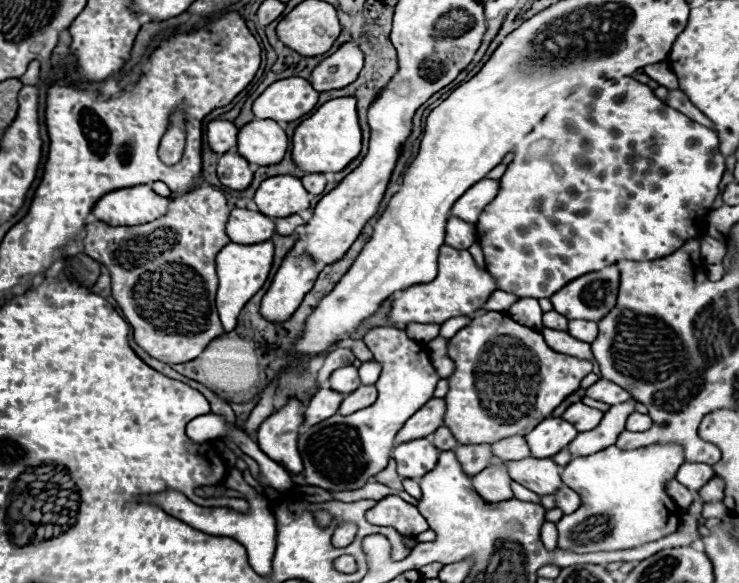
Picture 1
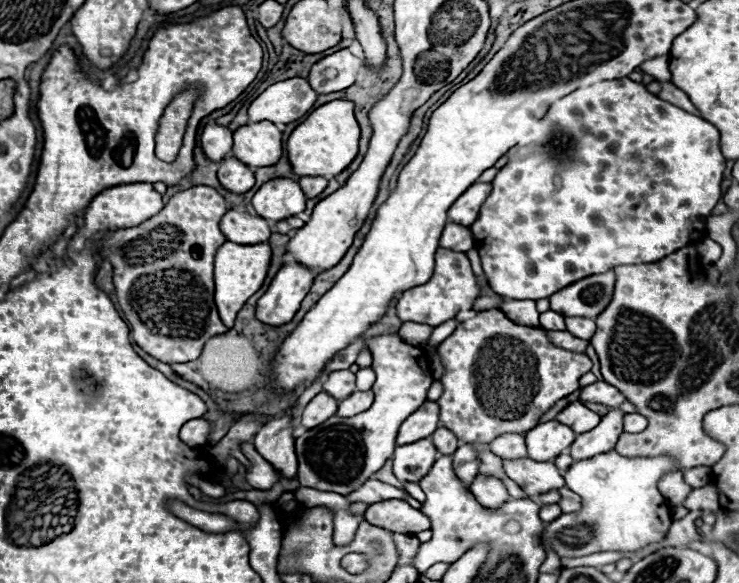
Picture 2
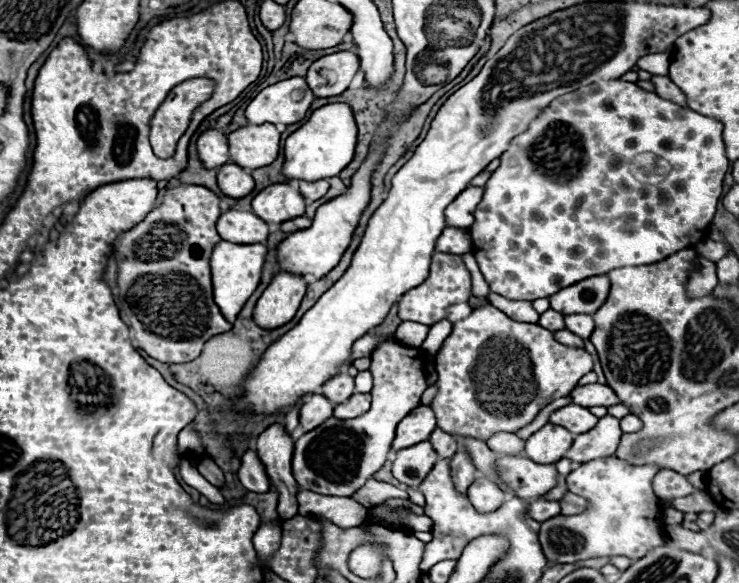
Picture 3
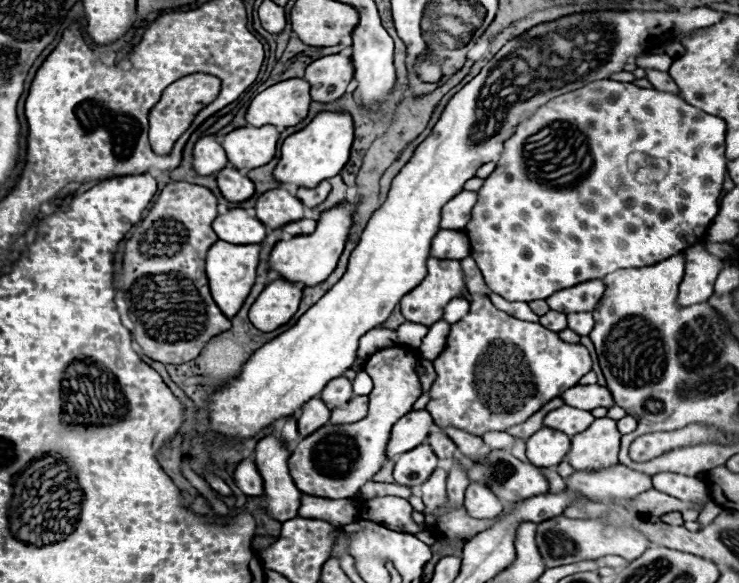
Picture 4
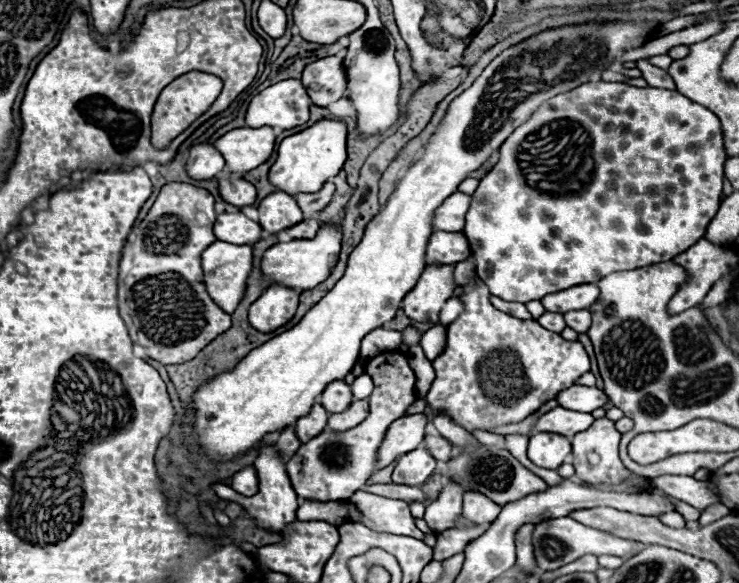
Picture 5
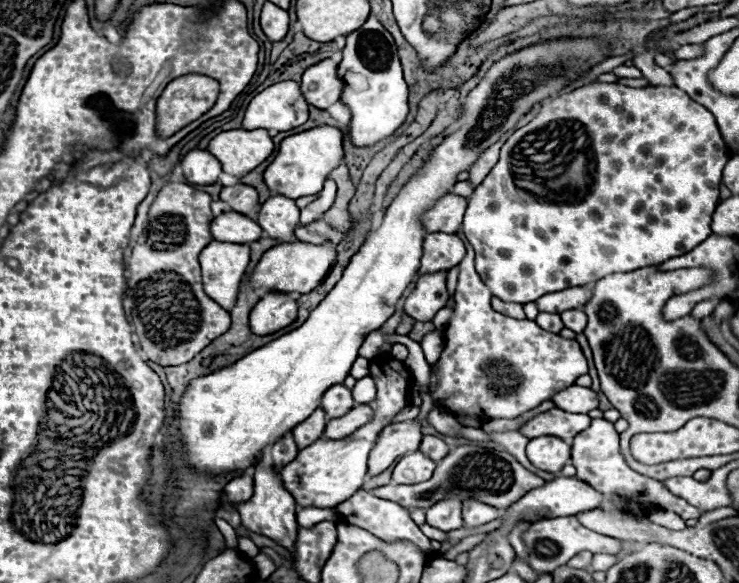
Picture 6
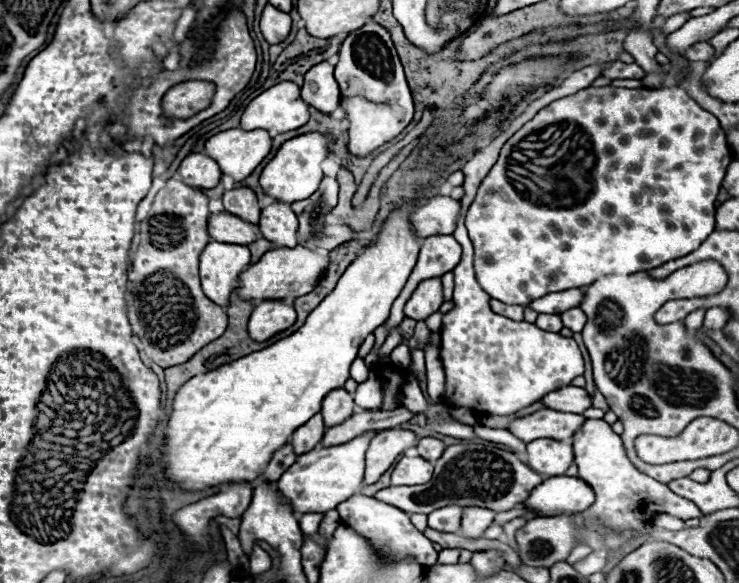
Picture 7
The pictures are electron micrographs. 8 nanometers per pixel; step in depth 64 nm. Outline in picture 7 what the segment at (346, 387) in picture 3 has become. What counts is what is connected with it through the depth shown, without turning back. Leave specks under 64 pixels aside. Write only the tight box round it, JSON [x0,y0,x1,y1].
[322,388,354,426]

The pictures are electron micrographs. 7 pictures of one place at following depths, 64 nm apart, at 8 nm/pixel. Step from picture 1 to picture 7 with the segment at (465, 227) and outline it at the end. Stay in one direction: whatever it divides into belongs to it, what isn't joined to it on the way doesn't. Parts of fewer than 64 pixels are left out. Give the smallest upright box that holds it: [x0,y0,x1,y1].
[363,234,462,368]

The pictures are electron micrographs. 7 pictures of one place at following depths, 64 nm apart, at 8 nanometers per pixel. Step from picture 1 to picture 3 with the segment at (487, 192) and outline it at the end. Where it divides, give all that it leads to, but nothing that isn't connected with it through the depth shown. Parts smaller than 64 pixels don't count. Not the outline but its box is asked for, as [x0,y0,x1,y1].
[446,186,484,228]

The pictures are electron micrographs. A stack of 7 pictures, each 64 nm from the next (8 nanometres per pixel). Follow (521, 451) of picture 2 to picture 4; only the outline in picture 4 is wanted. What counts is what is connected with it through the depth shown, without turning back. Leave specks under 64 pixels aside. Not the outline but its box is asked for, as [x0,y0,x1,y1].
[482,432,514,450]

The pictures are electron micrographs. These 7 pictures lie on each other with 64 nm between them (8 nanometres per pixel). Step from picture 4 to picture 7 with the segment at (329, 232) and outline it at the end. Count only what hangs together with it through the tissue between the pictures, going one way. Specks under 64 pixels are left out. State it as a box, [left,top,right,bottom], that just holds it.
[236,244,330,302]

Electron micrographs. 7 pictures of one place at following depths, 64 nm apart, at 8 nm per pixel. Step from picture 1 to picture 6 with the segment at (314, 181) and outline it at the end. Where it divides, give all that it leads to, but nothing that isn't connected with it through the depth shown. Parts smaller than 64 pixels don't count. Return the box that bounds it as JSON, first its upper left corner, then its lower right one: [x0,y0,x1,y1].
[296,180,336,224]

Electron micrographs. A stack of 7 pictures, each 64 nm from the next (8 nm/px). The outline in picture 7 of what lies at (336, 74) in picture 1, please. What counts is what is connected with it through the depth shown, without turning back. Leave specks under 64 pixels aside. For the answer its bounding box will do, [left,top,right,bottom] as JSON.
[302,62,340,114]

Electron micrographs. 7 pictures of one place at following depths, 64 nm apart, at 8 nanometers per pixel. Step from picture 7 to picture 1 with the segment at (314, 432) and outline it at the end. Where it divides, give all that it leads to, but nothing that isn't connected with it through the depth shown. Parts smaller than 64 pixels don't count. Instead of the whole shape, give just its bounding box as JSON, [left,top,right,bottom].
[306,388,344,426]

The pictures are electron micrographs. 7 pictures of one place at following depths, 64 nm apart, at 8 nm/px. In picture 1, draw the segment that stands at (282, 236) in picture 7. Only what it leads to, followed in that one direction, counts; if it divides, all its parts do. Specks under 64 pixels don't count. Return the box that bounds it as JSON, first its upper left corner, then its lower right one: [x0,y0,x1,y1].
[254,174,310,218]

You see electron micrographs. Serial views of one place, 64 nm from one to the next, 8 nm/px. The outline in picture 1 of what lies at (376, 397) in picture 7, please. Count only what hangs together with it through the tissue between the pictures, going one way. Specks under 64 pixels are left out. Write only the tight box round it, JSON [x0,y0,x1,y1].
[360,360,380,384]

